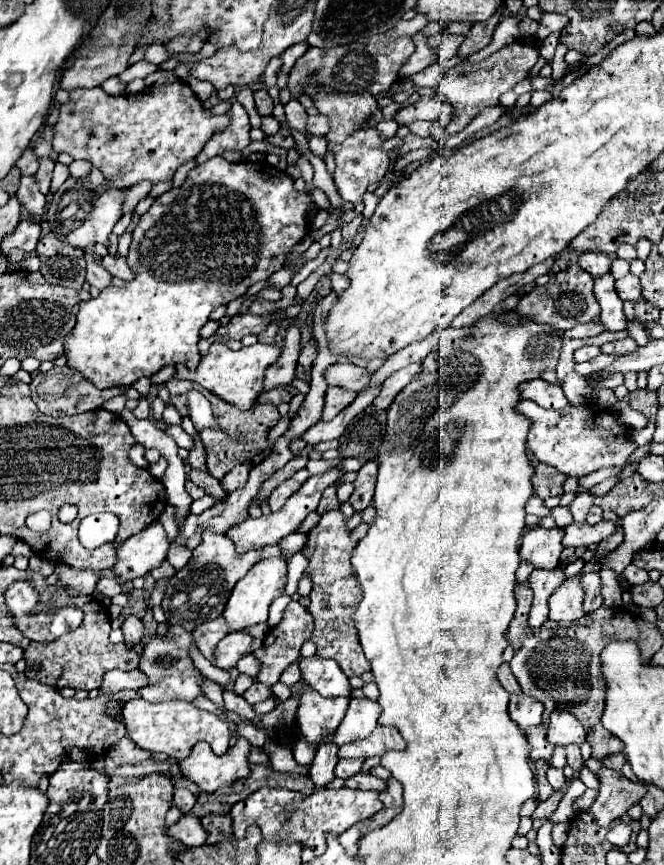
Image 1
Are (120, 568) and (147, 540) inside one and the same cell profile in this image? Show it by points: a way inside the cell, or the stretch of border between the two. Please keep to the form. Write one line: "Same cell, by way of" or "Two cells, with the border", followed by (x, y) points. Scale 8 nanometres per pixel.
Same cell, by way of (131, 560)

